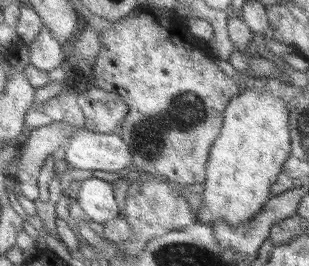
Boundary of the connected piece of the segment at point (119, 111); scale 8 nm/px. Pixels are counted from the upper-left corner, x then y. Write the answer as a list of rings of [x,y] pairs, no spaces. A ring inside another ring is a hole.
[[[99,87],[80,94],[79,104],[87,117],[85,128],[103,134],[117,132],[131,110],[120,94]]]

